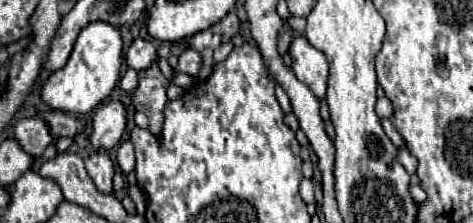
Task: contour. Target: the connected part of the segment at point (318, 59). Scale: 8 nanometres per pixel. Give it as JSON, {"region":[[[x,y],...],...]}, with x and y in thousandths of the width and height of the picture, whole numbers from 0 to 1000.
{"region":[[[624,170],[615,188],[615,305],[628,341],[628,359],[645,368],[653,404],[674,439],[687,448],[691,422],[691,350],[696,350],[696,296],[683,233],[666,224],[649,170]]]}

